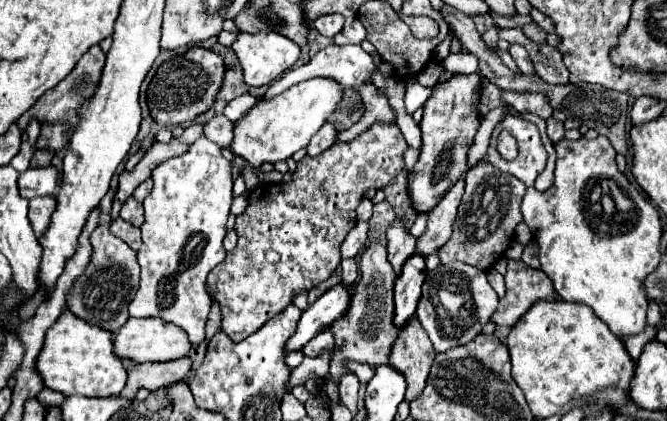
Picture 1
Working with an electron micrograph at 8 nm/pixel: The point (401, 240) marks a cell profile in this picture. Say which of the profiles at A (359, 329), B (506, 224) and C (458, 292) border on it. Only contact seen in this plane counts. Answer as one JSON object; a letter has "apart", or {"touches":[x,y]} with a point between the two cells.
{"A":{"touches":[389,262]},"B":"apart","C":"apart"}

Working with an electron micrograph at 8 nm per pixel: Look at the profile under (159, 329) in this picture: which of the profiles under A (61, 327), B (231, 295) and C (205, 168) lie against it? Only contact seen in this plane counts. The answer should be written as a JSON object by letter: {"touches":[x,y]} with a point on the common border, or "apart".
{"A":{"touches":[114,350]},"B":"apart","C":{"touches":[168,322]}}

